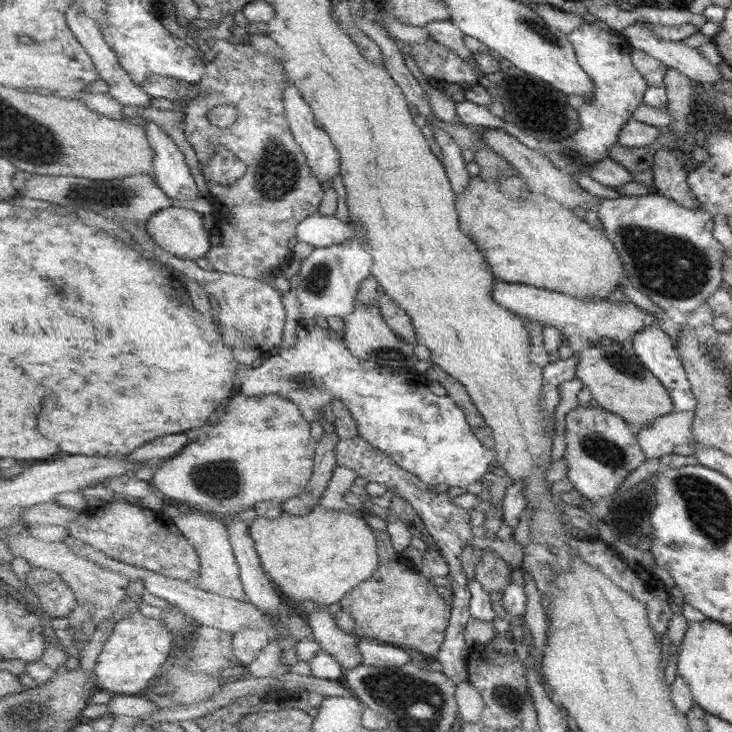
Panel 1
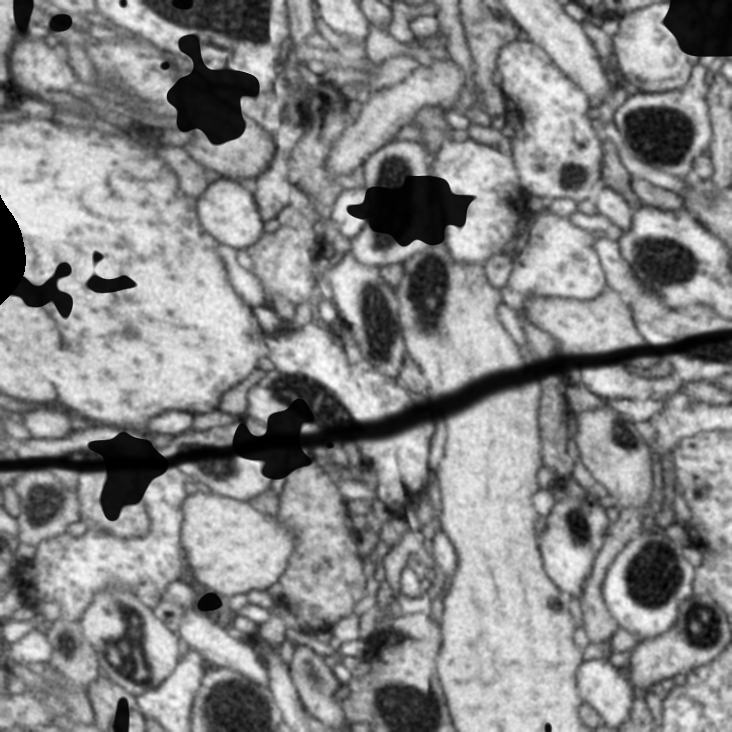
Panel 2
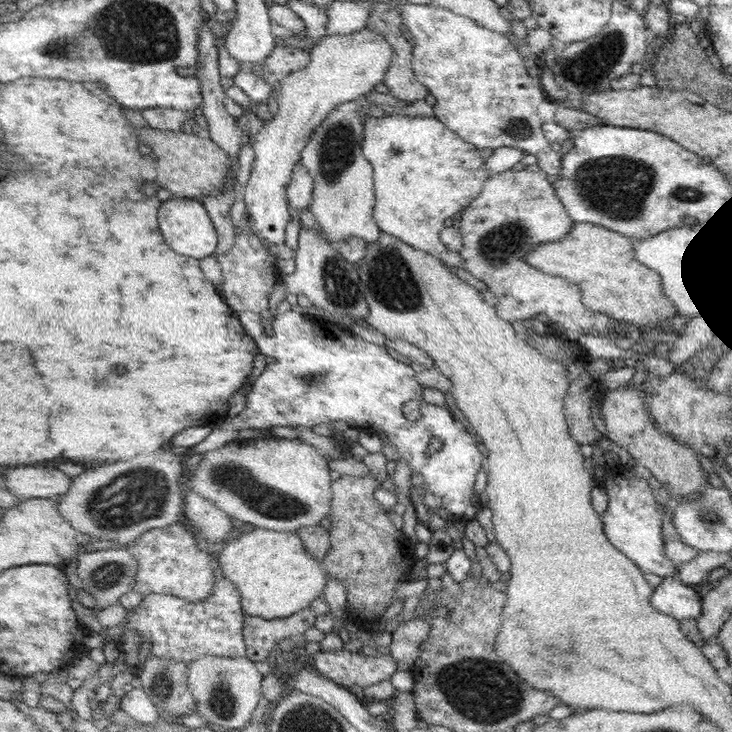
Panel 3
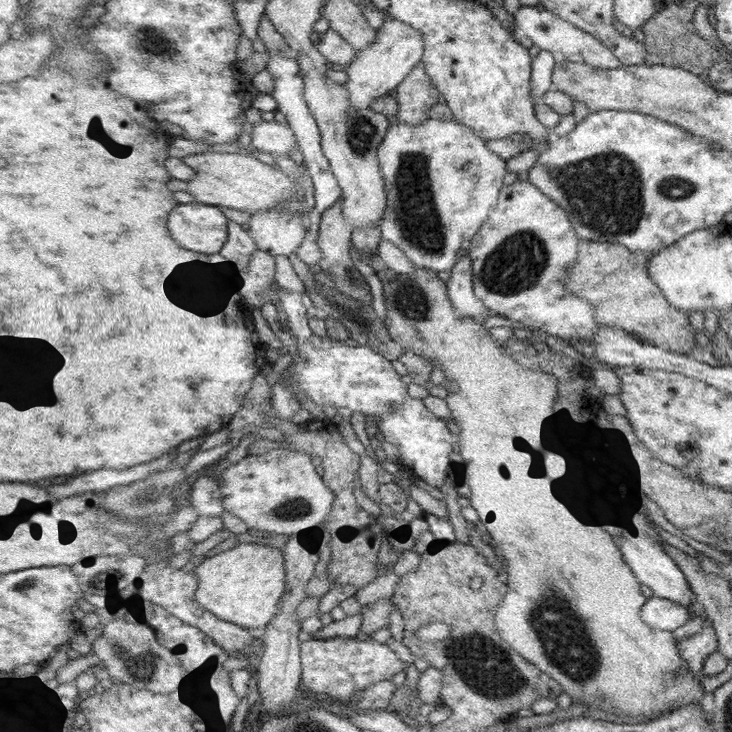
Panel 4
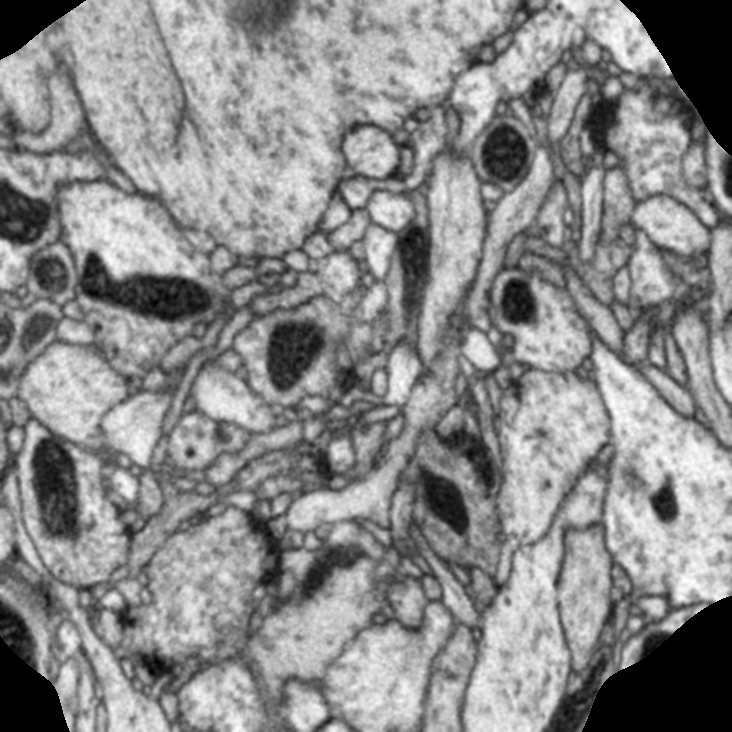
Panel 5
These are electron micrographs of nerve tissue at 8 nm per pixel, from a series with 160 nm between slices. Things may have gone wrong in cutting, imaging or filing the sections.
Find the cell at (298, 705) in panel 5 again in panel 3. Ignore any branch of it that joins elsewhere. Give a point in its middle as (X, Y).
(674, 599)

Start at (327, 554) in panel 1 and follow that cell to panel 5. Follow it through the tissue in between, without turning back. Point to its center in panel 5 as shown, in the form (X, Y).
(67, 389)

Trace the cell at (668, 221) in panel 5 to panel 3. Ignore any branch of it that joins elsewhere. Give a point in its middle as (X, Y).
(345, 67)

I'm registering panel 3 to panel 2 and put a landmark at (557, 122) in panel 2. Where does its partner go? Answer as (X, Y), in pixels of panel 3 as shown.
(490, 84)

